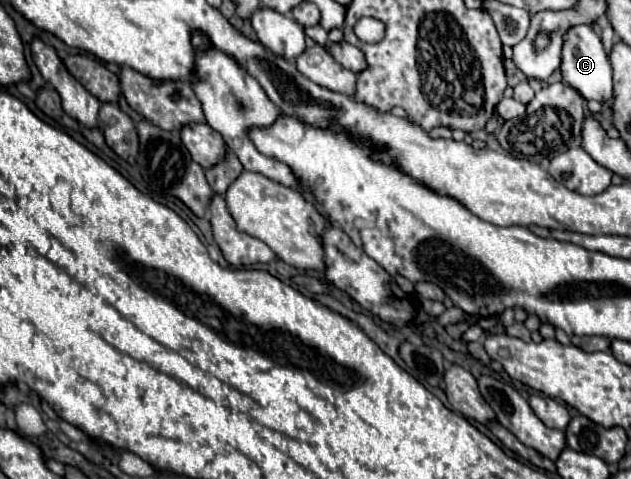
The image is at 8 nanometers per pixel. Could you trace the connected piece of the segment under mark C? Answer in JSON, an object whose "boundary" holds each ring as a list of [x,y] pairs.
{"boundary":[[[579,24],[577,28],[569,28],[563,40],[561,52],[561,76],[571,88],[575,88],[585,100],[599,100],[609,102],[613,98],[613,80],[611,80],[611,64],[603,50],[601,36],[587,24]]]}

